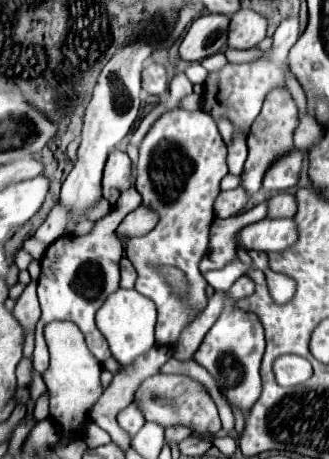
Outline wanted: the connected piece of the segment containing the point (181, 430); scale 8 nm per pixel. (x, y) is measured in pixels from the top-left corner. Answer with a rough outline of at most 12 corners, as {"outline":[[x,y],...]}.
{"outline":[[187,427],[165,429],[165,441],[183,441],[191,431]]}

